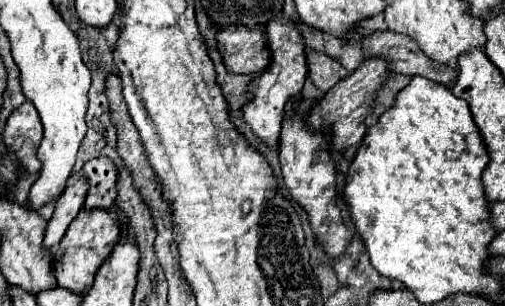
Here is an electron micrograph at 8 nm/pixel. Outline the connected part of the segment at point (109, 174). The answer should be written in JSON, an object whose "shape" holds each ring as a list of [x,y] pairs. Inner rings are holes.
{"shape":[[[94,158],[80,170],[82,178],[88,182],[88,194],[84,208],[110,208],[116,198],[116,168],[108,158]]]}

